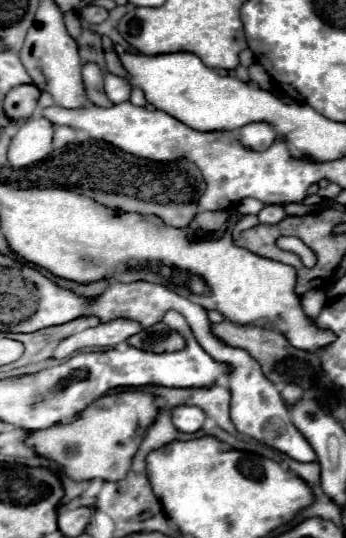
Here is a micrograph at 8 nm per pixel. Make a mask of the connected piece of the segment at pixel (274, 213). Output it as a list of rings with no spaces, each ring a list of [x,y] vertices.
[[[268,204],[258,212],[258,218],[264,224],[278,224],[284,216],[286,216],[286,212],[284,212],[284,208],[280,204]]]

